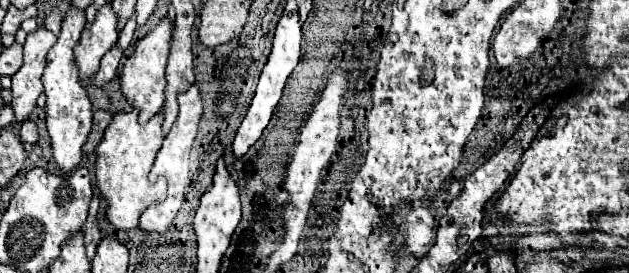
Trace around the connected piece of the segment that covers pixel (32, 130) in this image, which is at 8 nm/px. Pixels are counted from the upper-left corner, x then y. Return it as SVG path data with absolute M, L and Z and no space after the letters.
M26 121L26 123L22 123L22 127L20 127L20 139L24 141L24 143L30 143L30 145L36 145L38 143L38 129L36 129L36 123L34 121Z

